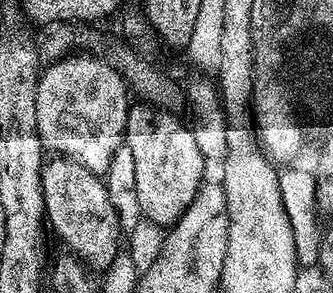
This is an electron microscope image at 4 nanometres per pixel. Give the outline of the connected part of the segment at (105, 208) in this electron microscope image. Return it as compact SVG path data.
M53 155L43 161L41 182L47 227L52 227L57 238L68 247L65 249L89 269L108 268L114 260L122 235L118 214L107 196L105 181L67 156Z

